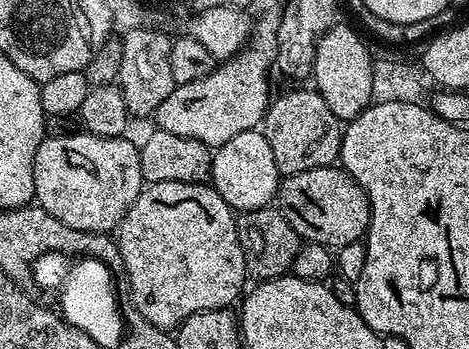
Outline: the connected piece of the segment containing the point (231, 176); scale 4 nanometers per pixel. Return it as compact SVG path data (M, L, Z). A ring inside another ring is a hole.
M261 130L236 133L232 141L224 141L224 145L217 147L210 161L209 182L235 212L255 211L271 206L278 194L280 176L276 169L276 157L272 157L272 145L268 145Z

